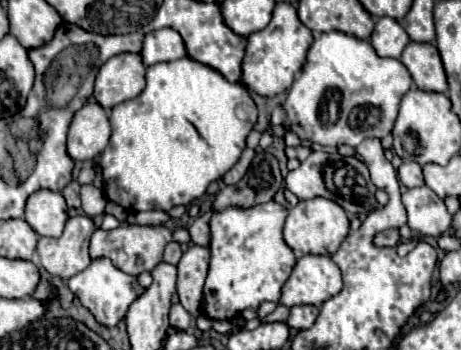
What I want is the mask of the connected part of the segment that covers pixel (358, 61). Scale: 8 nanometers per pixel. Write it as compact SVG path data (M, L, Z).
M328 31L317 36L308 51L306 65L300 73L300 77L292 83L288 91L288 99L284 101L288 119L286 127L300 135L302 141L312 141L320 145L340 147L340 145L352 145L356 147L366 137L386 137L396 121L398 115L398 103L402 95L410 89L412 77L406 71L406 67L398 59L390 57L378 57L374 47L358 39L354 35L346 35L342 31Z

